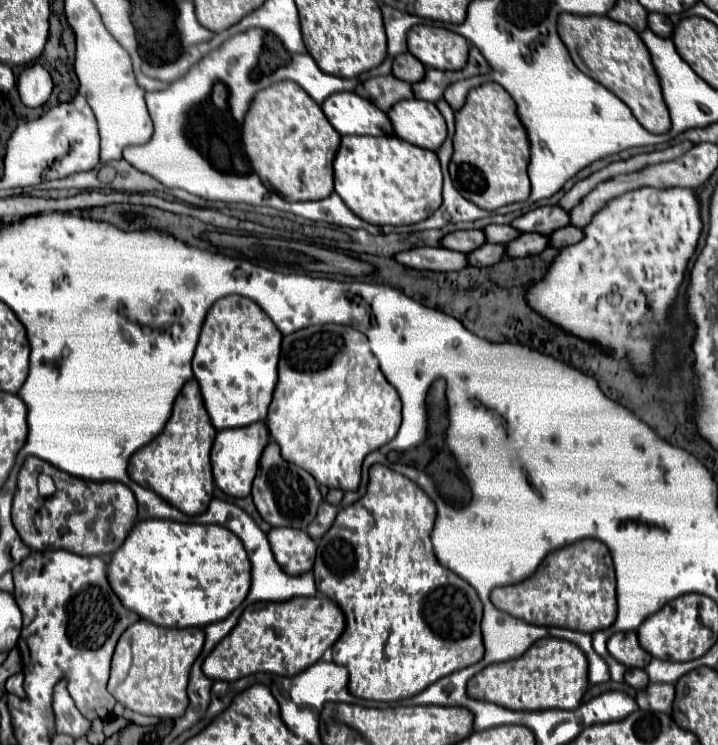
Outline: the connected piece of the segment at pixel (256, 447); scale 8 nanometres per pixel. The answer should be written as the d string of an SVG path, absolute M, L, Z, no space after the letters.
M266 421L252 423L248 427L238 427L236 431L218 431L212 447L212 471L216 485L232 497L248 497L252 481L258 473L260 455L268 443L270 443L270 431Z

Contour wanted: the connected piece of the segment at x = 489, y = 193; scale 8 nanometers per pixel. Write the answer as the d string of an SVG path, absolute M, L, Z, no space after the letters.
M484 83L468 93L466 105L456 113L454 155L450 175L460 193L486 211L502 205L526 201L530 195L528 179L528 133L516 115L516 103L498 83Z

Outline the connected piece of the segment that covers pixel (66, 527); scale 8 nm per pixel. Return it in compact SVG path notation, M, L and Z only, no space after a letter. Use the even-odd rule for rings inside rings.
M28 457L20 475L14 493L12 521L22 537L22 541L34 551L48 549L66 549L78 555L104 555L114 553L128 533L132 531L138 517L138 505L134 493L120 481L84 481L72 477L54 465ZM46 473L56 483L56 493L48 499L40 499L38 495L38 475Z

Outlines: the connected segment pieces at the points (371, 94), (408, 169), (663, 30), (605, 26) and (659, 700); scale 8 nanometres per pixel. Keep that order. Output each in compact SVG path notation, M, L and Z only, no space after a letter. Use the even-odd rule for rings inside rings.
M394 75L366 79L364 83L360 83L356 87L356 93L370 99L370 101L374 101L382 111L392 109L398 101L414 97L412 85L404 83L402 79L396 79Z
M342 137L334 159L334 189L342 201L364 221L374 225L412 225L428 219L442 203L442 167L436 153L398 137Z
M650 13L650 15L648 15L648 25L650 25L650 29L652 29L656 35L660 35L660 37L672 37L674 23L672 23L666 15Z
M562 13L558 17L558 33L560 39L566 43L572 61L576 67L580 67L582 73L590 75L594 81L608 87L612 93L616 93L634 113L634 117L652 133L668 133L668 127L672 127L668 107L664 107L662 91L660 91L660 79L652 67L652 57L644 41L632 27L624 23L616 23L608 17L596 17L596 15L572 15ZM592 39L598 43L598 47L592 47ZM584 47L592 47L586 55L586 51L580 51Z
M650 683L646 689L638 691L636 701L644 711L670 713L674 701L674 685L670 683Z

